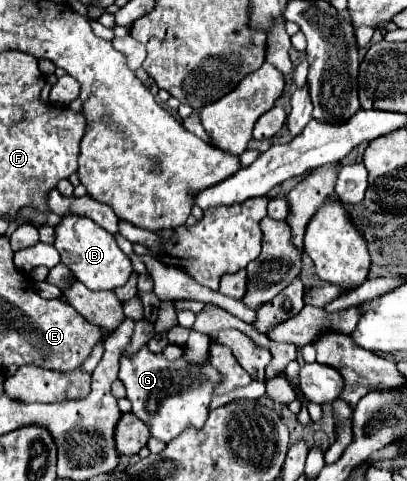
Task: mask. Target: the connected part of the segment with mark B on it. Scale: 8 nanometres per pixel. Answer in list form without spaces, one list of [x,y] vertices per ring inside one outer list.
[[[78,215],[62,217],[62,223],[56,227],[56,241],[54,247],[58,249],[62,263],[74,271],[78,281],[82,281],[92,291],[112,291],[122,287],[132,275],[132,263],[126,253],[114,241],[114,235],[98,227],[94,221]]]

